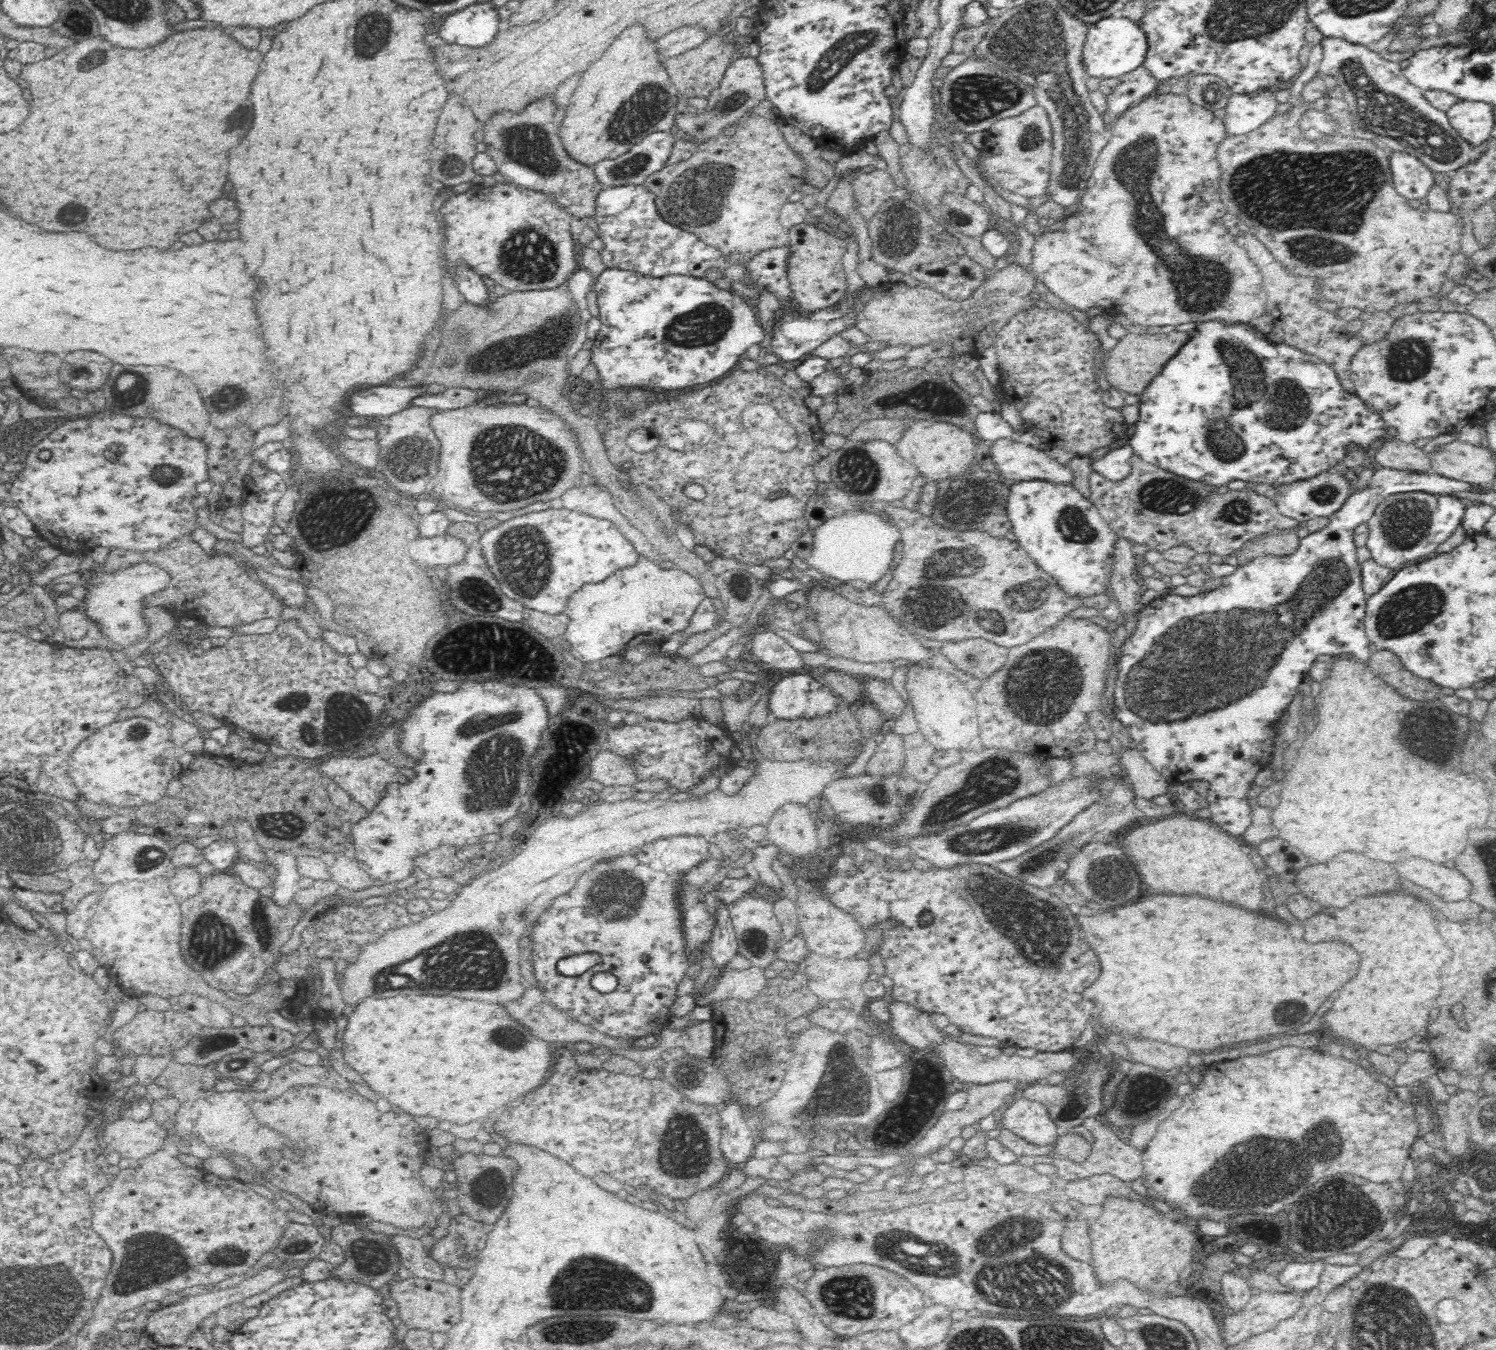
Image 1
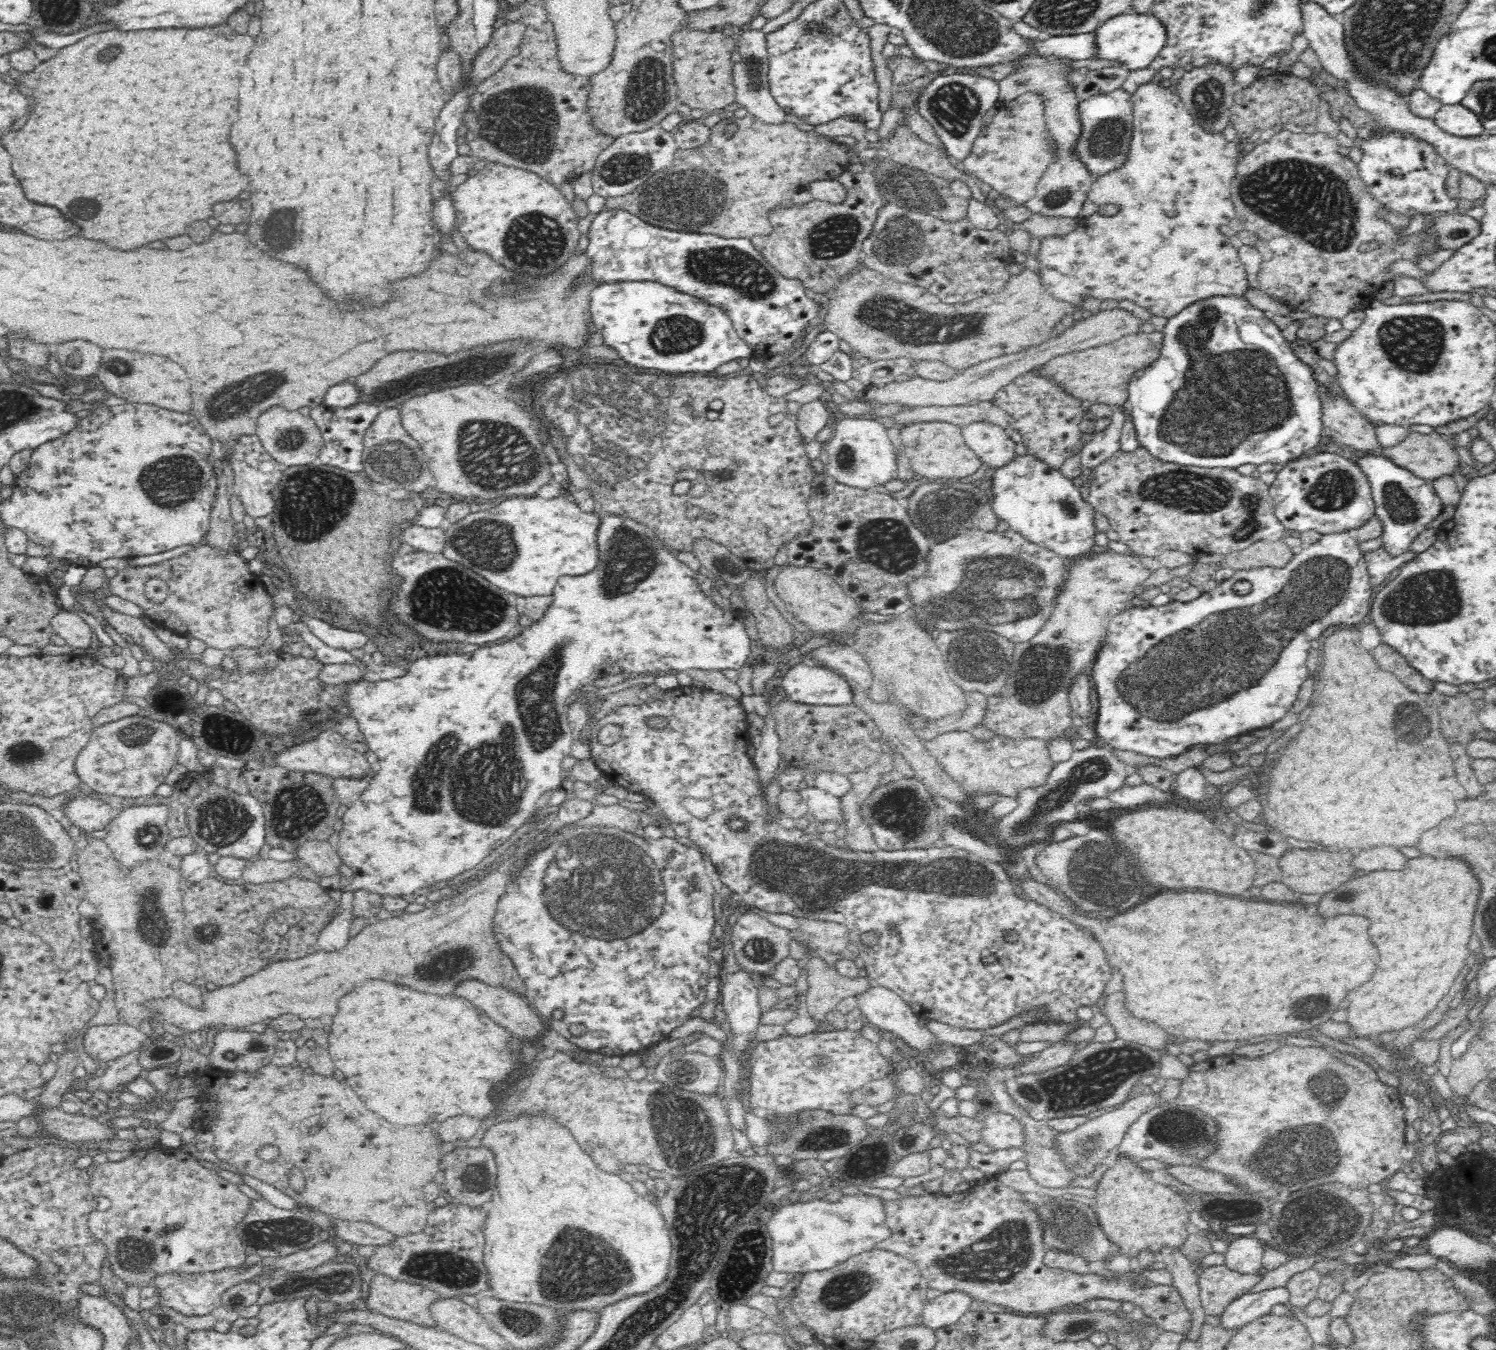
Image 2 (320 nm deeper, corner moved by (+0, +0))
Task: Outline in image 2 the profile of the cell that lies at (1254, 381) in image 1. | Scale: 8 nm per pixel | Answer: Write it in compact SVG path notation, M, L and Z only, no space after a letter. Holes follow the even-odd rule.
M1216 296L1213 299L1198 300L1184 308L1180 314L1170 317L1164 326L1162 350L1154 363L1145 370L1139 371L1130 380L1128 386L1127 408L1130 410L1131 423L1141 448L1146 449L1155 459L1163 463L1174 463L1182 466L1200 468L1240 468L1242 464L1274 464L1276 469L1302 458L1314 448L1320 440L1325 440L1323 401L1321 385L1318 384L1314 370L1300 360L1292 350L1291 342L1282 336L1282 330L1272 321L1271 316L1248 303L1246 298L1236 296Z

